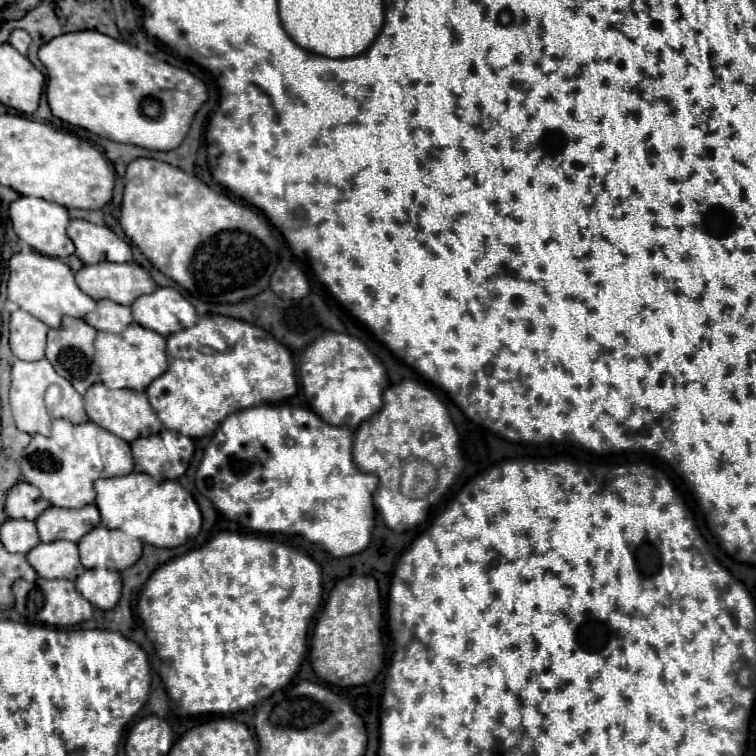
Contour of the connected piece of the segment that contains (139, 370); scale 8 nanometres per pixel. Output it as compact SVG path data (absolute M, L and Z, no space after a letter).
M131 324L127 330L119 334L97 332L95 352L97 352L95 362L99 366L99 380L107 388L131 388L143 392L151 384L151 380L155 380L167 370L165 338L139 324Z

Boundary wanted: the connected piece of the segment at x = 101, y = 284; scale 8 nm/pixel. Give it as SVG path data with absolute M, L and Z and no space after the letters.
M101 260L97 264L85 264L75 272L75 280L93 300L107 298L119 304L133 304L139 296L157 288L151 274L135 262L115 264Z

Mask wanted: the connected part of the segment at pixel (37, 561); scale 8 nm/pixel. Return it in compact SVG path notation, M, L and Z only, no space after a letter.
M69 540L41 542L27 554L27 560L41 578L75 580L85 572L83 564L79 562L77 544Z

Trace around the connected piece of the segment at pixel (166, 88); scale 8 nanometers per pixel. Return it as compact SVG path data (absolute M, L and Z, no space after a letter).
M95 30L61 34L45 42L39 48L39 60L47 68L47 102L53 116L123 144L135 144L149 150L177 148L189 132L193 116L207 100L205 84L191 72L175 68L127 42Z

